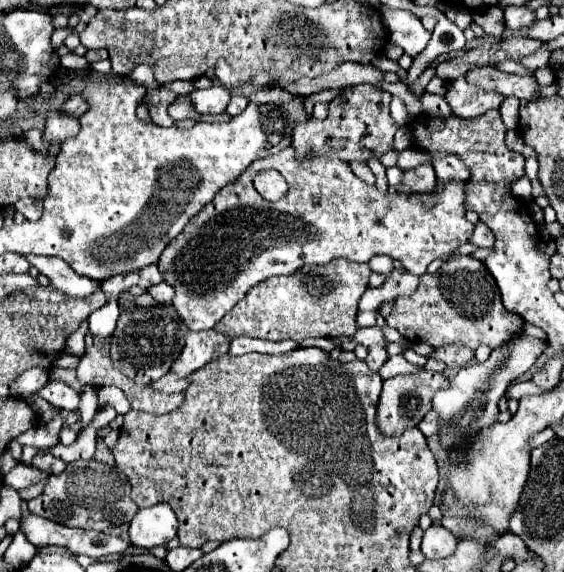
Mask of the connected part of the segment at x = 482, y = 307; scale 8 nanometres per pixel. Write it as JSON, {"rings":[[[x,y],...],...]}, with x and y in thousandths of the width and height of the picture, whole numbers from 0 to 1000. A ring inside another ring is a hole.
{"rings":[[[810,448],[793,455],[775,479],[750,479],[743,500],[725,517],[704,517],[686,570],[700,573],[729,598],[754,598],[778,608],[796,598],[814,598],[832,608],[863,601],[881,608],[924,580],[924,552],[899,545],[885,521],[885,503],[853,455],[839,448]]]}

